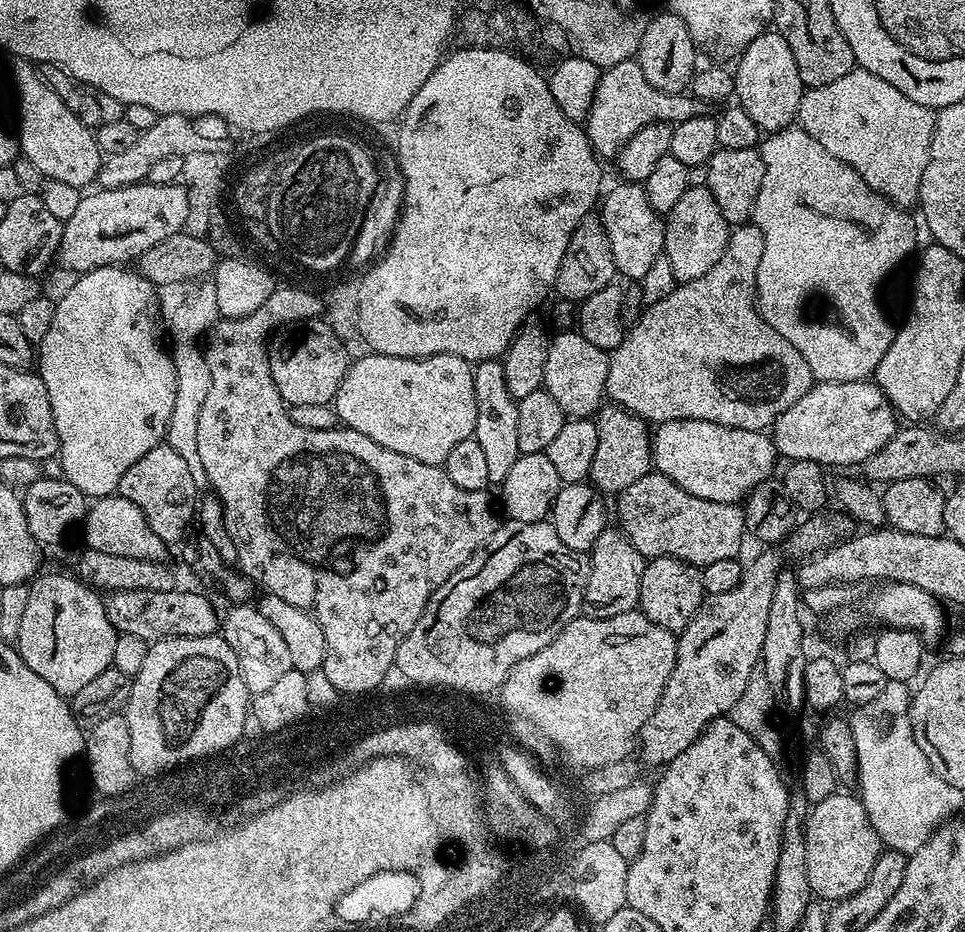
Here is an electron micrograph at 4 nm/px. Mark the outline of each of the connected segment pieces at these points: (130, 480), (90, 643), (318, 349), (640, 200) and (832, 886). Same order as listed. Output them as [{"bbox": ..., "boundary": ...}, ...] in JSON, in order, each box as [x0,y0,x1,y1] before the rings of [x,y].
[{"bbox":[118,442,198,546],"boundary":[[[168,442],[154,446],[154,450],[146,450],[146,454],[142,454],[142,458],[138,458],[138,462],[134,462],[134,466],[126,470],[126,474],[122,474],[118,492],[119,495],[130,498],[130,502],[134,502],[138,510],[142,510],[146,522],[150,522],[150,530],[154,530],[154,534],[162,538],[165,546],[179,545],[189,535],[188,523],[191,520],[193,523],[198,512],[198,486],[190,475],[190,466],[186,466],[186,455],[183,451],[171,448]]]},{"bbox":[15,572,118,698],"boundary":[[[46,572],[31,581],[30,603],[18,629],[15,647],[38,678],[46,678],[58,695],[71,698],[82,686],[98,678],[102,670],[112,667],[118,633],[110,622],[105,601],[99,600],[89,585],[75,575]]]},{"bbox":[268,324,350,406],"boundary":[[[308,324],[307,328],[296,328],[296,331],[287,333],[285,336],[274,338],[270,341],[268,350],[268,361],[270,362],[270,374],[274,378],[274,386],[278,386],[278,394],[284,399],[285,405],[291,406],[297,404],[298,406],[310,406],[311,404],[332,404],[336,398],[336,391],[342,382],[342,378],[348,372],[348,365],[350,363],[350,352],[346,347],[345,341],[338,341],[325,327],[321,324]]]},{"bbox":[598,182,664,281],"boundary":[[[619,182],[603,193],[598,204],[598,215],[606,226],[610,250],[614,250],[614,266],[625,281],[640,281],[654,258],[664,255],[664,220],[655,212],[640,182]]]},{"bbox":[804,790,882,902],"boundary":[[[837,790],[828,798],[811,805],[808,818],[804,824],[806,844],[806,874],[809,875],[809,885],[813,897],[835,902],[849,899],[851,895],[862,890],[870,878],[874,864],[878,862],[882,851],[882,843],[874,826],[870,824],[863,802],[859,795],[847,796],[847,791]]]}]

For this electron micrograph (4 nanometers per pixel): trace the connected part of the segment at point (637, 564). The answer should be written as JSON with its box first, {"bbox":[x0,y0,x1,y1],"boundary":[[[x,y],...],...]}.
{"bbox":[583,526,646,618],"boundary":[[[609,526],[602,534],[598,534],[587,561],[588,581],[584,587],[583,615],[590,618],[615,618],[618,614],[637,611],[646,557],[619,527]]]}

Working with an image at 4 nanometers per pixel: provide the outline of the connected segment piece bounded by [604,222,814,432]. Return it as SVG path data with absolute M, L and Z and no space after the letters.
M751 222L735 225L728 233L728 245L722 258L718 258L718 262L710 266L710 270L706 270L702 278L694 278L685 284L677 284L673 292L666 294L666 298L662 298L662 302L647 305L640 319L625 331L623 342L617 348L613 348L608 357L608 373L604 387L607 399L649 422L705 420L718 422L722 426L734 426L738 430L759 432L771 429L779 416L786 410L790 410L790 406L794 406L794 402L798 402L798 398L802 398L802 394L806 394L806 390L812 388L814 377L810 366L806 366L806 358L802 358L802 354L798 354L798 350L794 350L794 346L790 346L790 342L786 342L786 338L782 338L782 334L778 334L778 330L774 330L774 326L766 323L760 314L756 302L758 262L762 262L762 230L758 230L758 226Z

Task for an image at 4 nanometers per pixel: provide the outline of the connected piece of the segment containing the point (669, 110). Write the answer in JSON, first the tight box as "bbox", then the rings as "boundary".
{"bbox":[586,59,710,158],"boundary":[[[630,59],[627,64],[610,66],[603,69],[598,82],[598,90],[594,90],[592,104],[588,107],[586,117],[586,131],[588,141],[596,155],[601,158],[619,157],[620,149],[624,143],[642,126],[651,124],[681,124],[686,118],[695,116],[707,116],[710,112],[710,105],[705,100],[683,92],[663,92],[658,86],[650,86],[646,82],[646,74],[642,74],[642,66],[635,59]]]}

